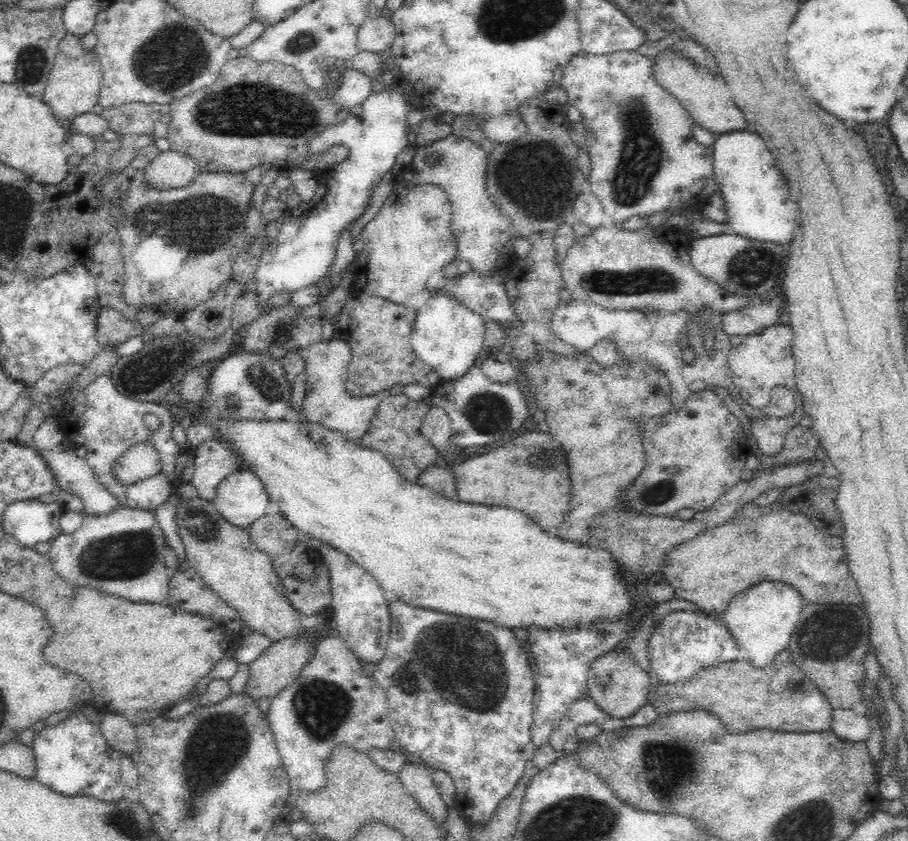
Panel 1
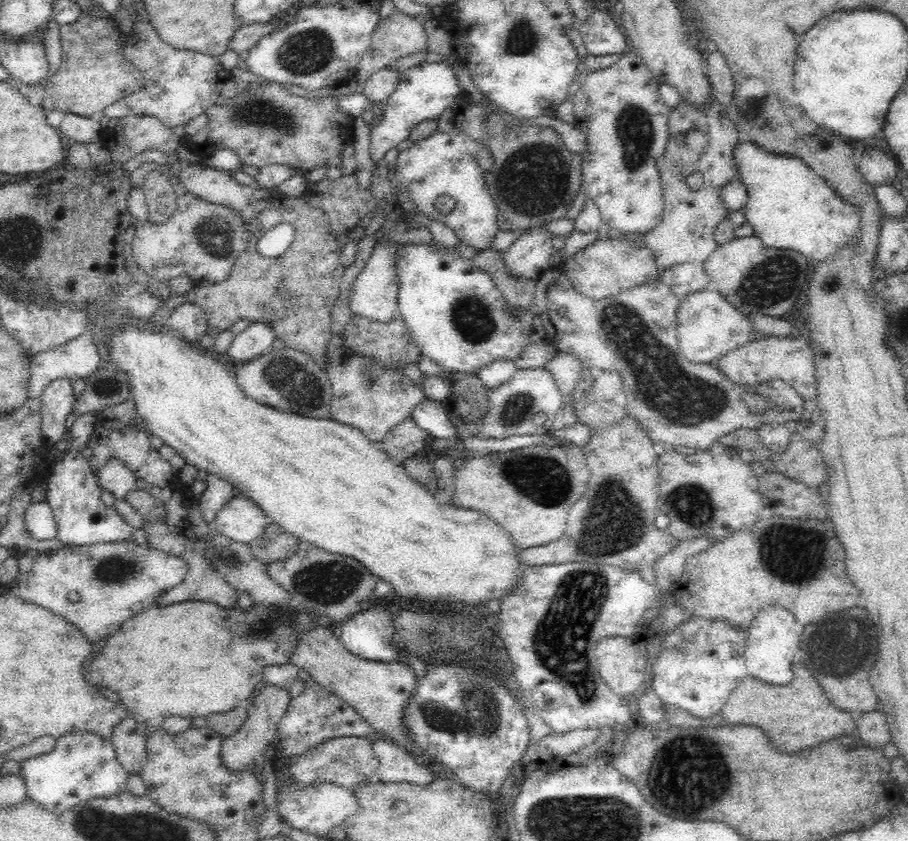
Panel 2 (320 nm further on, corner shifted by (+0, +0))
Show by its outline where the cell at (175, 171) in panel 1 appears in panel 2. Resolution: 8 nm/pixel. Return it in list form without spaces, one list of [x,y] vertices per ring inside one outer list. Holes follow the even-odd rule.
[[[184,165],[179,174],[180,182],[194,195],[206,202],[218,205],[224,205],[228,209],[238,212],[244,222],[250,223],[266,208],[275,193],[268,189],[260,189],[258,186],[252,188],[245,184],[240,184],[235,179],[232,179],[228,171],[215,169],[212,167],[200,167],[200,165]]]

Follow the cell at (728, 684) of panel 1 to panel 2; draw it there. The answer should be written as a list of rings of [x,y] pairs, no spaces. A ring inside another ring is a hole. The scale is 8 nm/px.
[[[794,664],[794,682],[792,684],[771,685],[760,682],[752,676],[746,677],[734,690],[723,709],[717,715],[702,721],[694,720],[689,716],[679,713],[675,708],[667,710],[665,720],[676,725],[692,726],[728,726],[748,725],[760,727],[770,742],[788,754],[814,748],[826,740],[832,740],[836,736],[848,736],[855,734],[856,714],[834,706],[810,670],[806,670],[802,664]],[[820,730],[820,736],[814,736]]]

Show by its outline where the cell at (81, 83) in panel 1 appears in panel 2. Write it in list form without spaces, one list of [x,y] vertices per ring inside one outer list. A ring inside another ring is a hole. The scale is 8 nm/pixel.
[[[82,9],[75,22],[59,26],[61,42],[61,66],[51,74],[41,106],[47,112],[61,110],[65,113],[78,114],[78,116],[98,117],[103,110],[113,102],[139,91],[144,86],[142,71],[124,59],[124,46],[121,40],[122,32],[112,17],[96,18]]]

